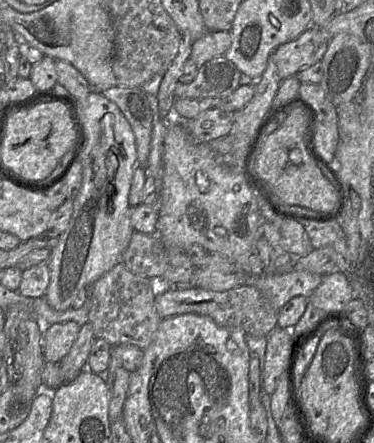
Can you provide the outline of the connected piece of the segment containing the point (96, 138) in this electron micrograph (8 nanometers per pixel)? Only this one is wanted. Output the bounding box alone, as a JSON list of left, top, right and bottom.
[44,89,138,311]

